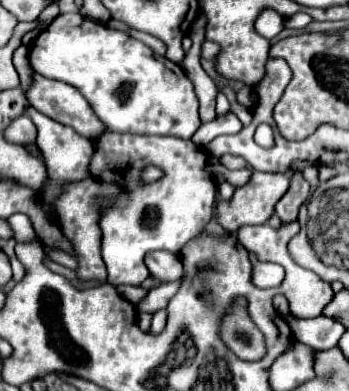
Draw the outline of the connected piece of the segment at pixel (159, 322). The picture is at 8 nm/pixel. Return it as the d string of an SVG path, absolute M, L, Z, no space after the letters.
M166 310L154 312L154 316L152 316L152 326L150 326L150 334L162 332L164 326L166 326Z

